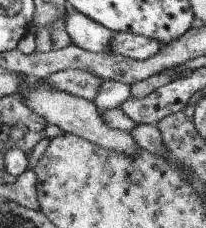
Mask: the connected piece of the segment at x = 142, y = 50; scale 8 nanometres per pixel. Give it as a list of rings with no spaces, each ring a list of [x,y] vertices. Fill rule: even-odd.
[[[114,32],[113,39],[110,39],[110,53],[138,61],[156,55],[162,46],[156,39],[135,33]]]

